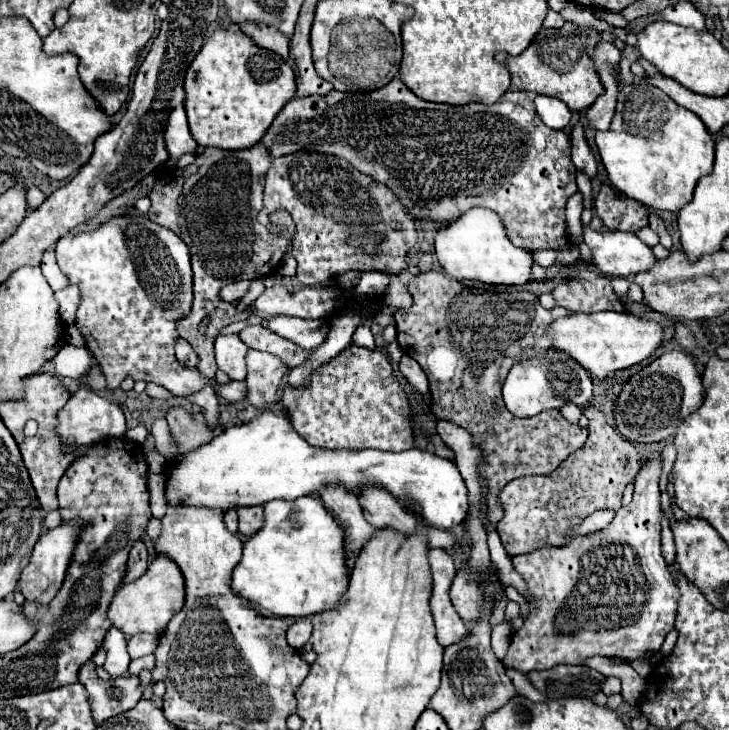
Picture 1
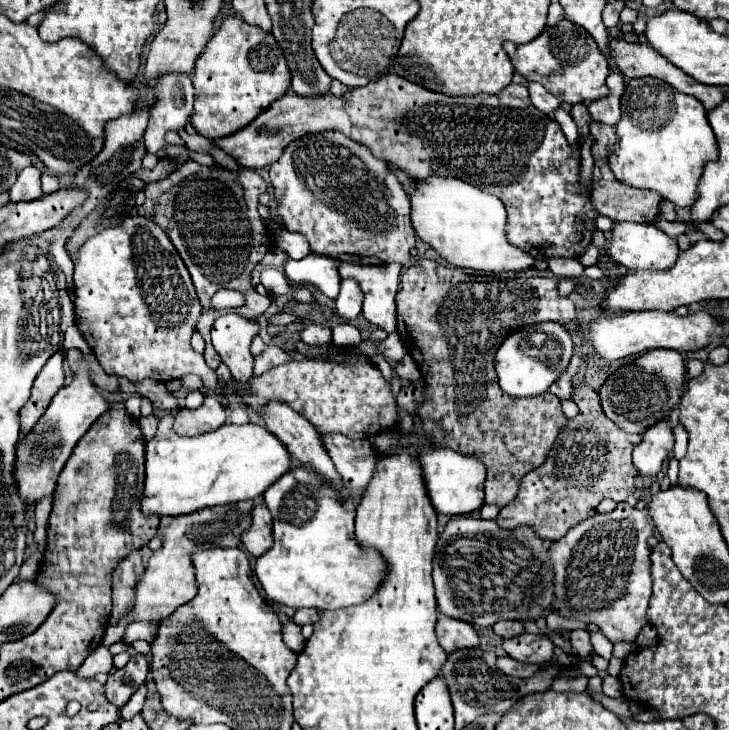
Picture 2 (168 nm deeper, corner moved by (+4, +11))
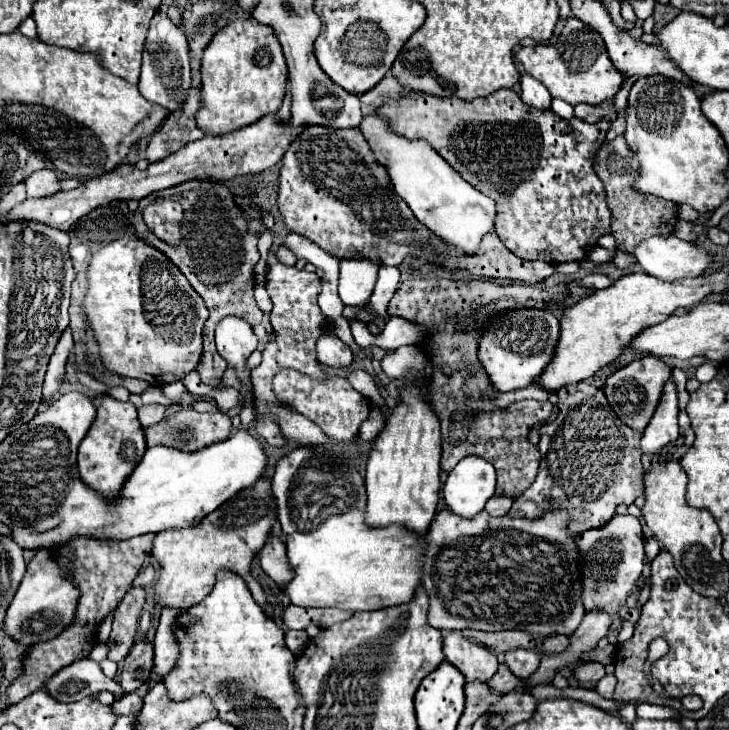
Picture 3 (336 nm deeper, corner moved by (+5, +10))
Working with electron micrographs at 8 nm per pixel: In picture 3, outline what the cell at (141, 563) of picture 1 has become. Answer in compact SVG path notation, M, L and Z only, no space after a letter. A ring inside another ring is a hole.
M131 585L113 615L113 631L107 641L111 661L119 663L133 647L143 603L145 603L145 589Z

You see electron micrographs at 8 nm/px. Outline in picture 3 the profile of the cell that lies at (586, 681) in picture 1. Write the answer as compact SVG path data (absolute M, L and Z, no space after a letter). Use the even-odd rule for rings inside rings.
M499 663L497 673L495 673L495 675L491 677L491 681L489 681L491 689L495 689L497 693L509 693L509 691L517 689L519 683L521 683L521 679L511 673L511 669L507 667L507 663Z

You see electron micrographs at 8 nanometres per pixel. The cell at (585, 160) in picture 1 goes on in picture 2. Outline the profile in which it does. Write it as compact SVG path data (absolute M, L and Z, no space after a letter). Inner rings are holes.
M576 104L572 106L572 118L578 124L578 132L582 138L588 138L588 124L590 124L590 116L588 116L588 108L586 104Z

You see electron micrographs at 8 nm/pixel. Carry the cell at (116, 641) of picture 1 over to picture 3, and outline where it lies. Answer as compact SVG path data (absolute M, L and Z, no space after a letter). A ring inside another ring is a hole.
M83 659L77 661L77 665L67 665L67 669L55 673L55 677L45 687L57 701L63 703L79 701L91 693L99 693L101 689L109 689L117 699L121 693L117 681L109 679L93 659Z

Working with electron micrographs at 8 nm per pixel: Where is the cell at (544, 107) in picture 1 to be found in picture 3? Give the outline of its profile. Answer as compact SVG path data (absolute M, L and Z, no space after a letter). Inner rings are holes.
M523 73L521 77L521 99L535 109L549 109L551 107L551 95L545 89L543 83L539 83L537 79L533 79L531 75Z

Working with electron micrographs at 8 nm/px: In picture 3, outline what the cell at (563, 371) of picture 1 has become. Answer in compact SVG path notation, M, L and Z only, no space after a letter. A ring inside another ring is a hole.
M539 309L507 311L487 327L483 341L479 341L479 359L483 359L483 367L491 383L499 391L515 391L537 383L543 369L553 359L557 341L559 319L551 311Z

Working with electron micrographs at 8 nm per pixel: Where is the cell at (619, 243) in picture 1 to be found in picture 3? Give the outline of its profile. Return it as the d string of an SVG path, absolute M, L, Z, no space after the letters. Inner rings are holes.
M653 235L641 241L633 249L633 257L649 275L661 281L697 277L711 263L705 249L675 235Z

